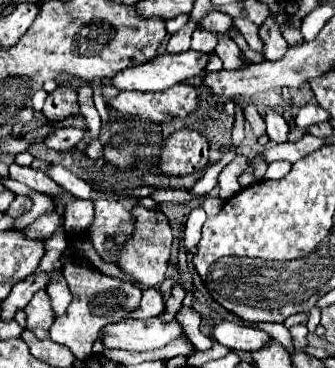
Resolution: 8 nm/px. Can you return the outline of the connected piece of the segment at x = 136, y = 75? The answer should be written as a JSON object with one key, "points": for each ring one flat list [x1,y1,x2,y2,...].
{"points":[[193,49,177,55,163,53,143,65,123,69,109,79,109,85,119,91,163,91,189,77,201,75,207,63,209,53,199,53]]}

